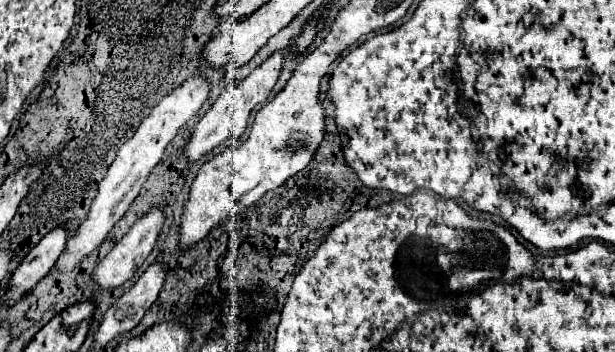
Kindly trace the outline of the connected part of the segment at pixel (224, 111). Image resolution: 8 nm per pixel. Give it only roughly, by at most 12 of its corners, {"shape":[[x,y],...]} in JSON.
{"shape":[[273,52],[243,82],[221,92],[197,122],[185,154],[199,160],[227,138],[239,138],[249,112],[279,78]]}

